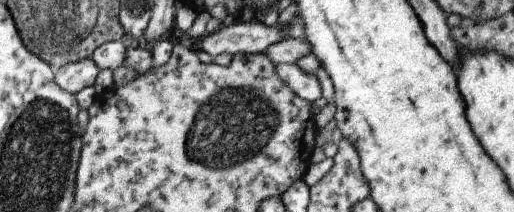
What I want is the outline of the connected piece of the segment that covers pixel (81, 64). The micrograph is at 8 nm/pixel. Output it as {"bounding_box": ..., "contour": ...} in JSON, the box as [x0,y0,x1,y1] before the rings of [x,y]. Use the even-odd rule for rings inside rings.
{"bounding_box":[55,58,99,94],"contour":[[[84,58],[55,69],[55,80],[58,87],[71,94],[76,94],[84,87],[94,85],[99,70],[92,58]]]}

